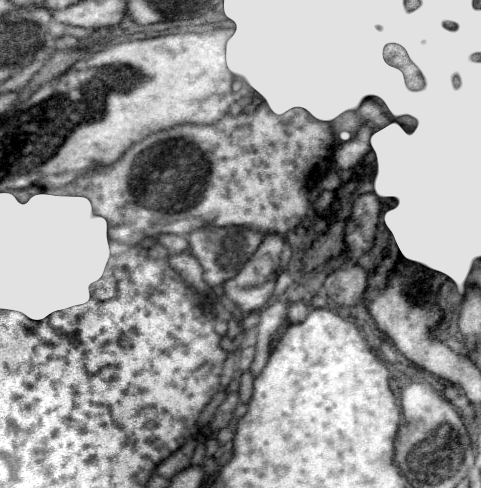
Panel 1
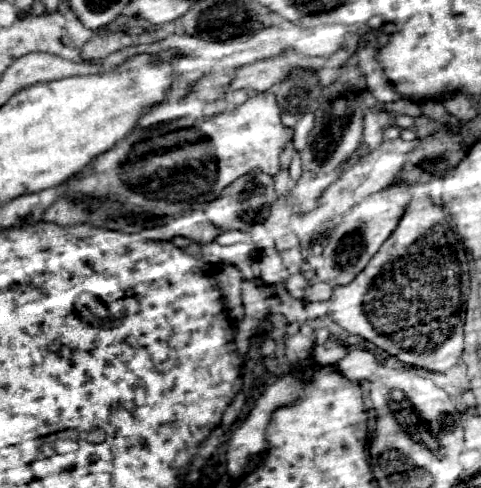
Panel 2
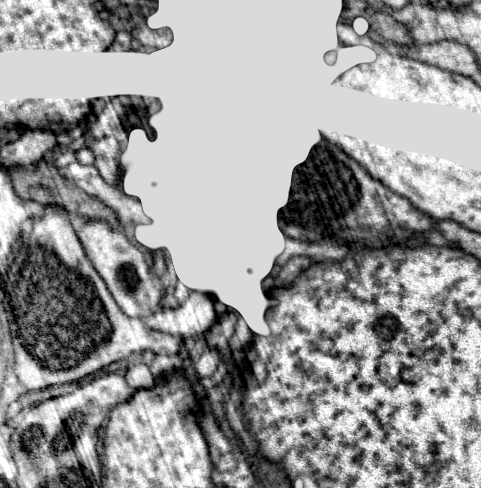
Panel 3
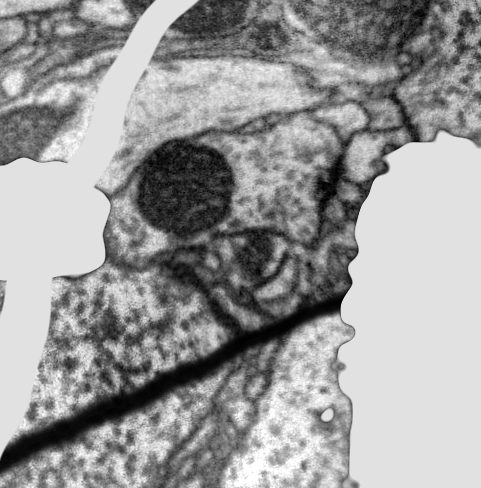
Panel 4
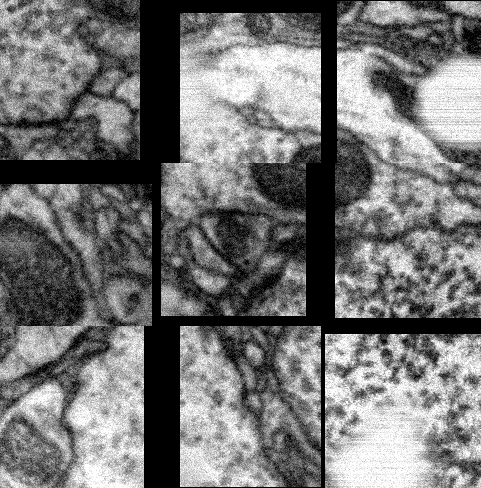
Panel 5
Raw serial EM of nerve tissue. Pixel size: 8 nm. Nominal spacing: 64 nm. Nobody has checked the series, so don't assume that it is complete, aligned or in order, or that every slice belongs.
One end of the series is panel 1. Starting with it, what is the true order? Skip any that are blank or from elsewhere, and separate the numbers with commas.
1, 5, 4, 3, 2

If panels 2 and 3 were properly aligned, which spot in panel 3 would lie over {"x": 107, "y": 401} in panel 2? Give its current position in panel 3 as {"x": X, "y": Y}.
{"x": 369, "y": 426}

